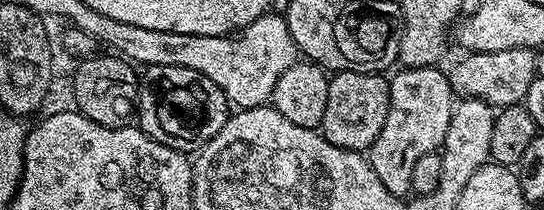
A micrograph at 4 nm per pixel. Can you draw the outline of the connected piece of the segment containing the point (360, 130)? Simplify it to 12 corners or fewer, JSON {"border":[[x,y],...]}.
{"border":[[342,69],[328,78],[319,132],[371,150],[392,112],[389,78]]}

